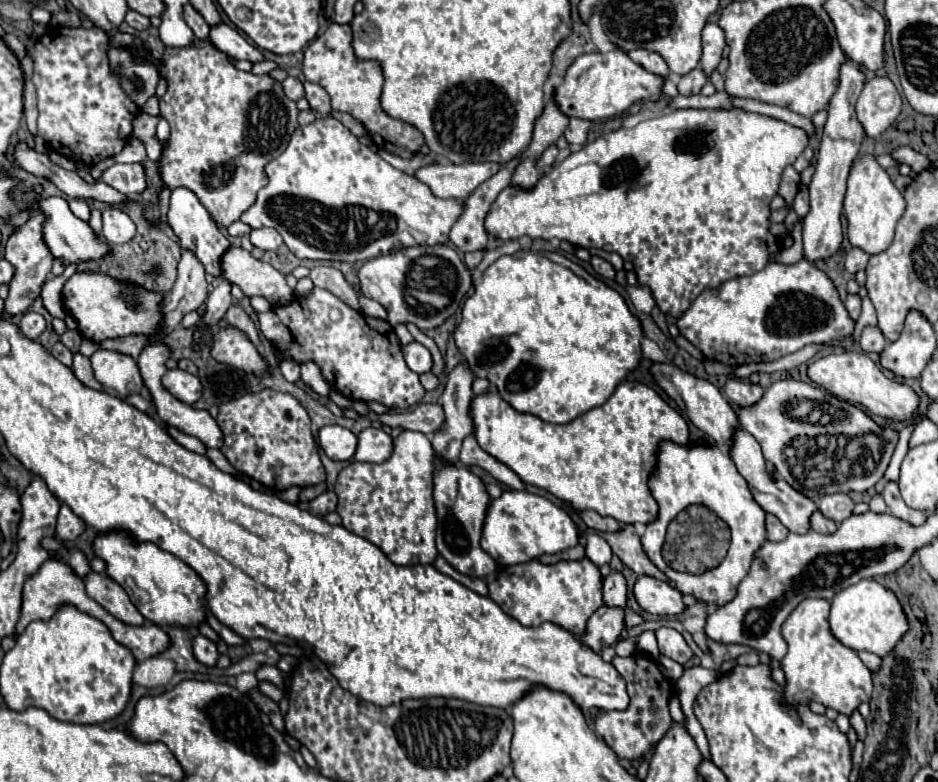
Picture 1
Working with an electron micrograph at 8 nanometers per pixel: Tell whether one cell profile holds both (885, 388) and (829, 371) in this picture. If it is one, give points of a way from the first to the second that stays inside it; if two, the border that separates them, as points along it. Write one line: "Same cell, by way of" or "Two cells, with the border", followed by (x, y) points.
Same cell, by way of (856, 388)

